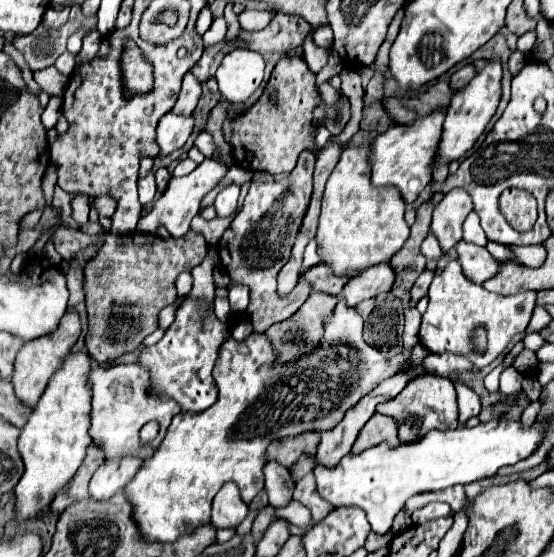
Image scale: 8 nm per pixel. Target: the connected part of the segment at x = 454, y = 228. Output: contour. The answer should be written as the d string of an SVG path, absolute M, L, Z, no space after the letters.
M455 188L447 192L441 204L435 208L431 232L439 240L443 252L453 248L463 238L461 226L471 210L473 210L471 196L463 188Z

